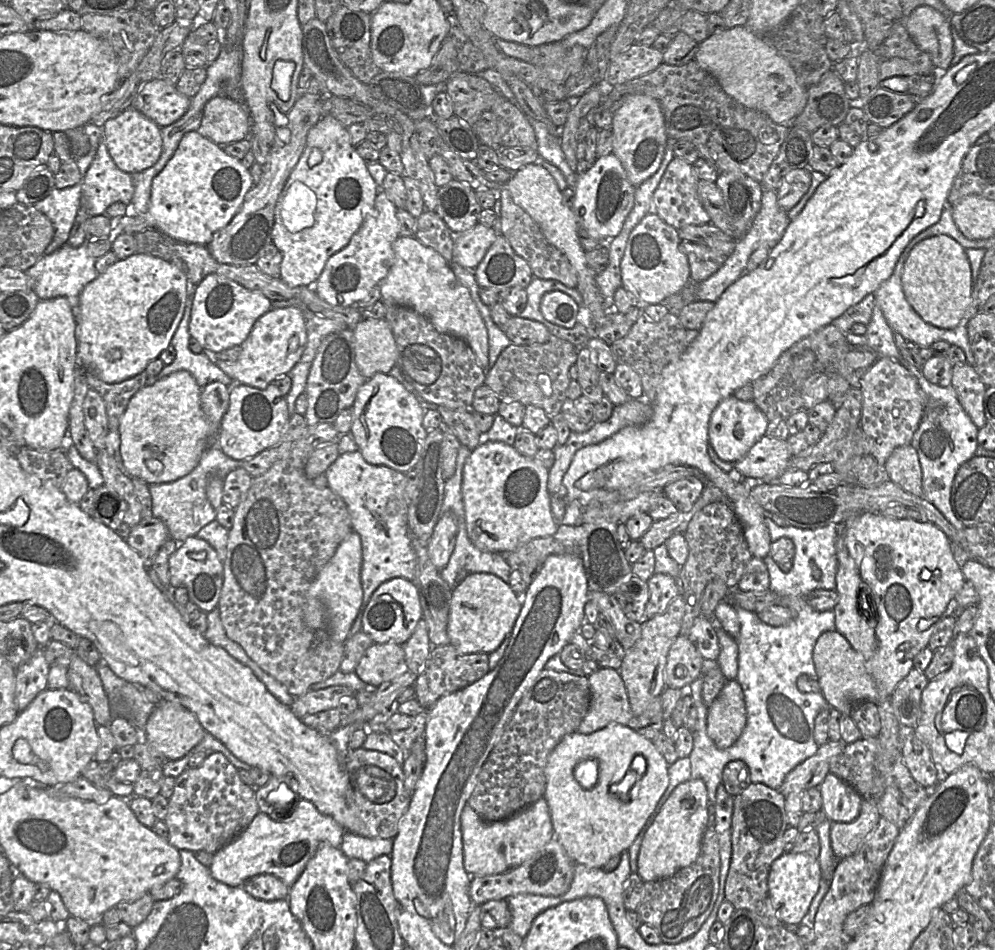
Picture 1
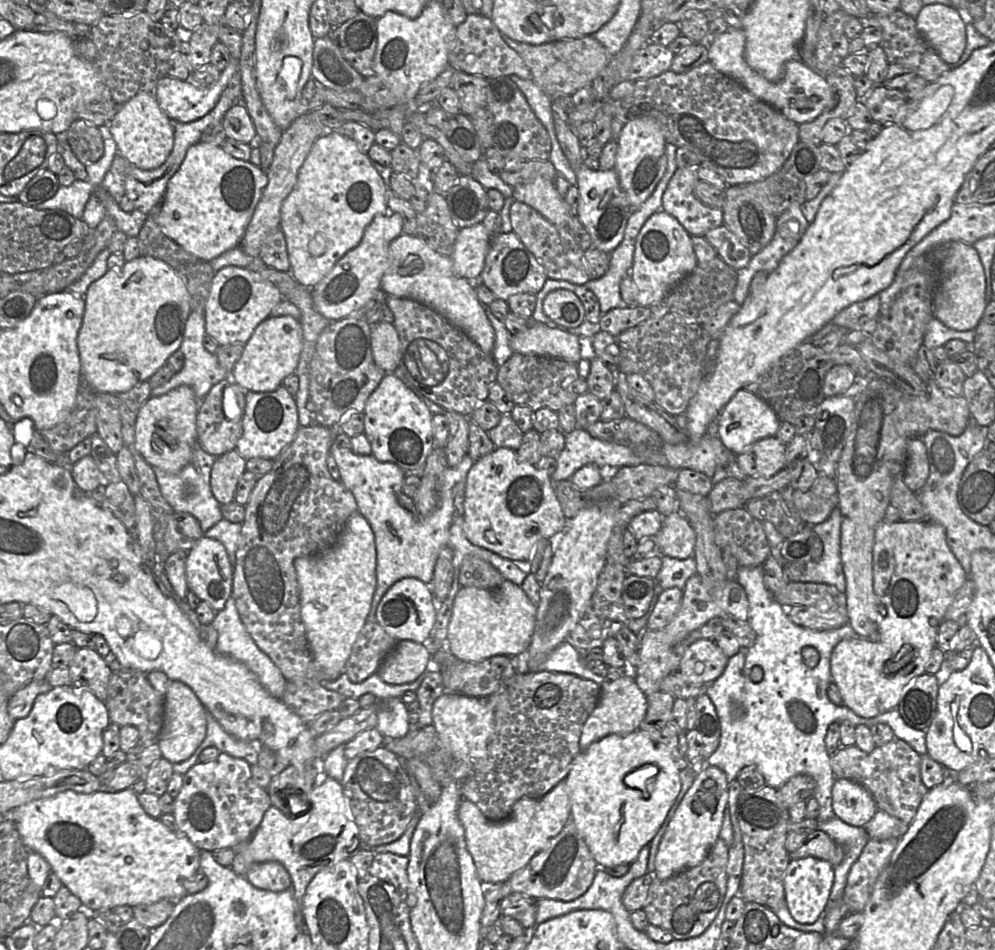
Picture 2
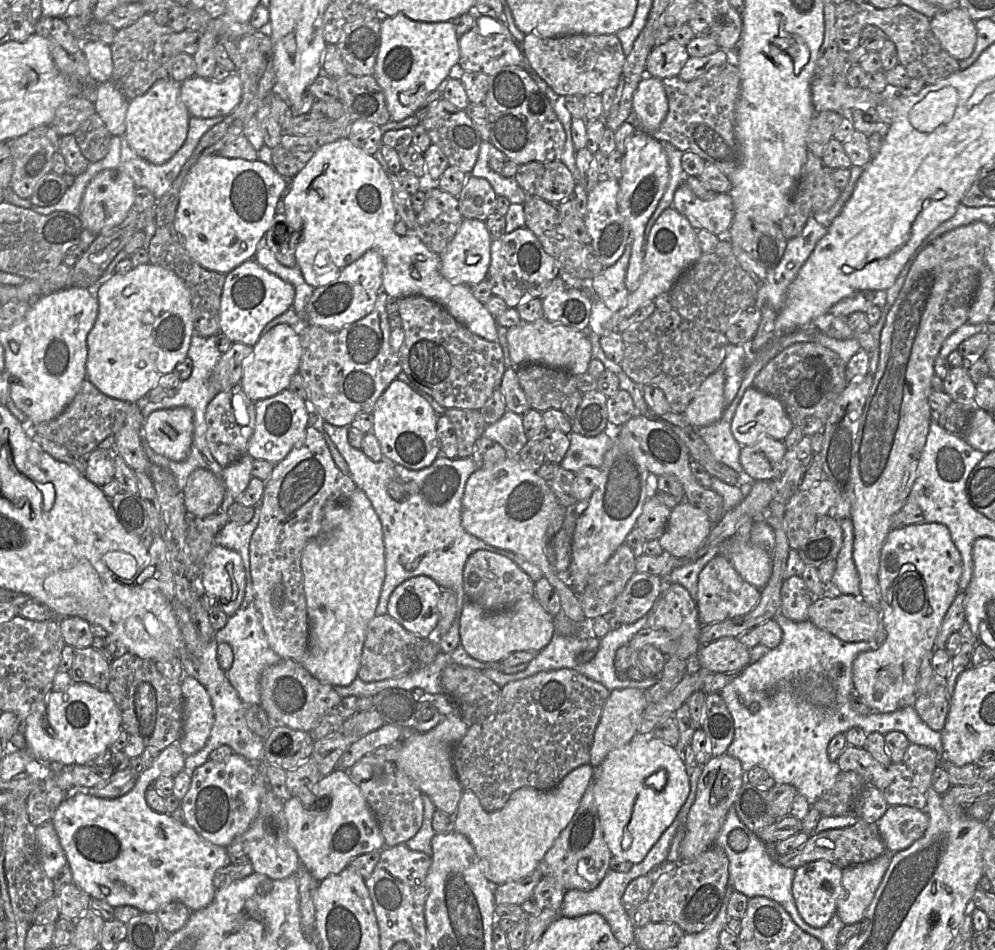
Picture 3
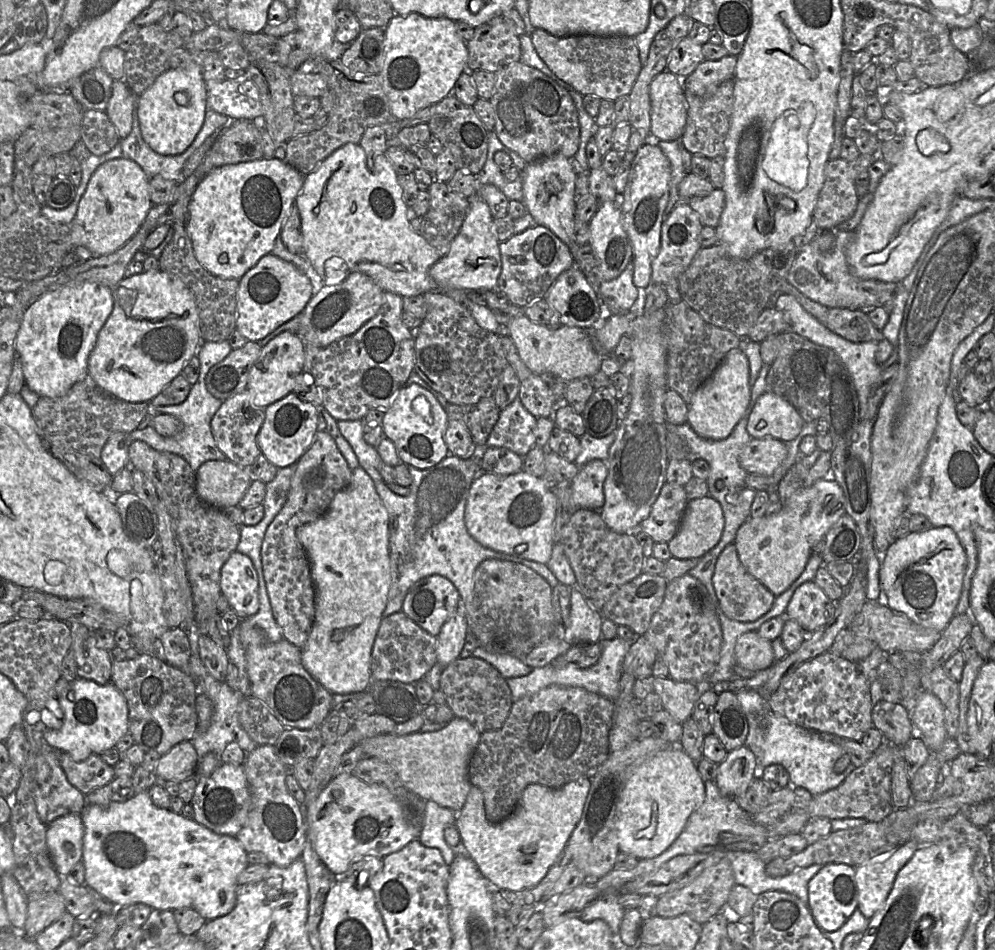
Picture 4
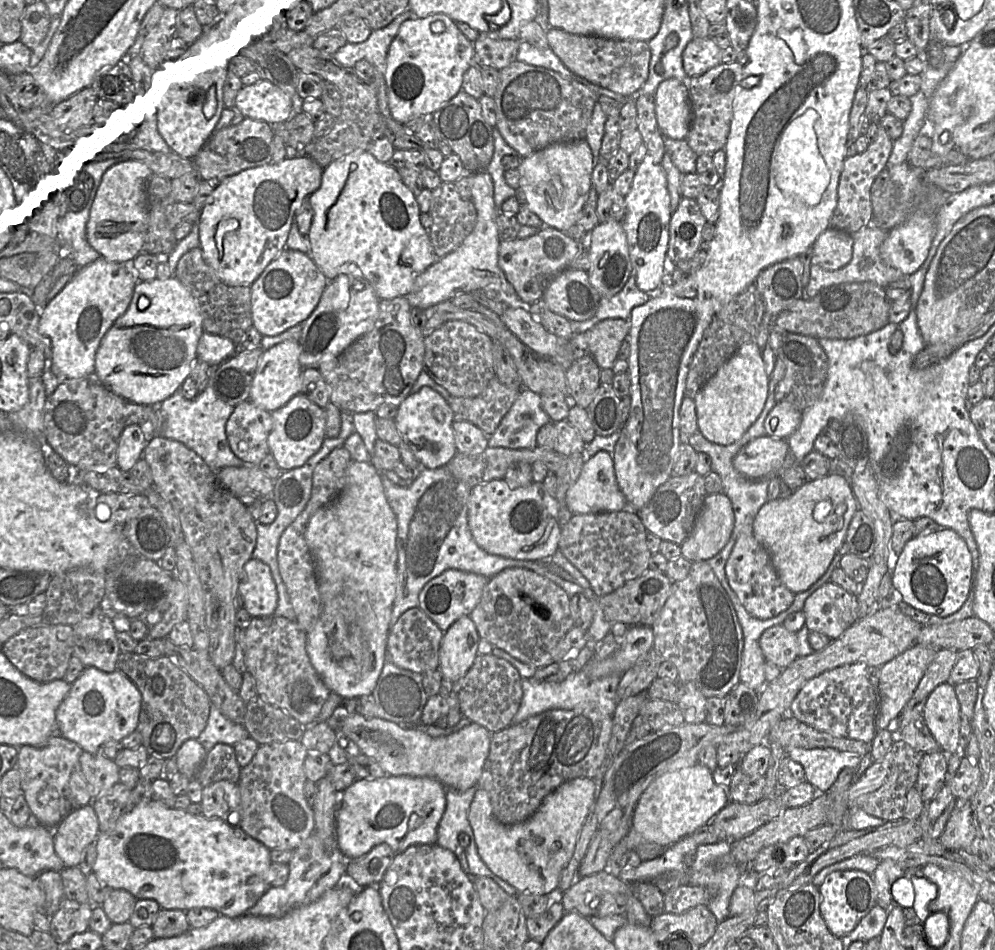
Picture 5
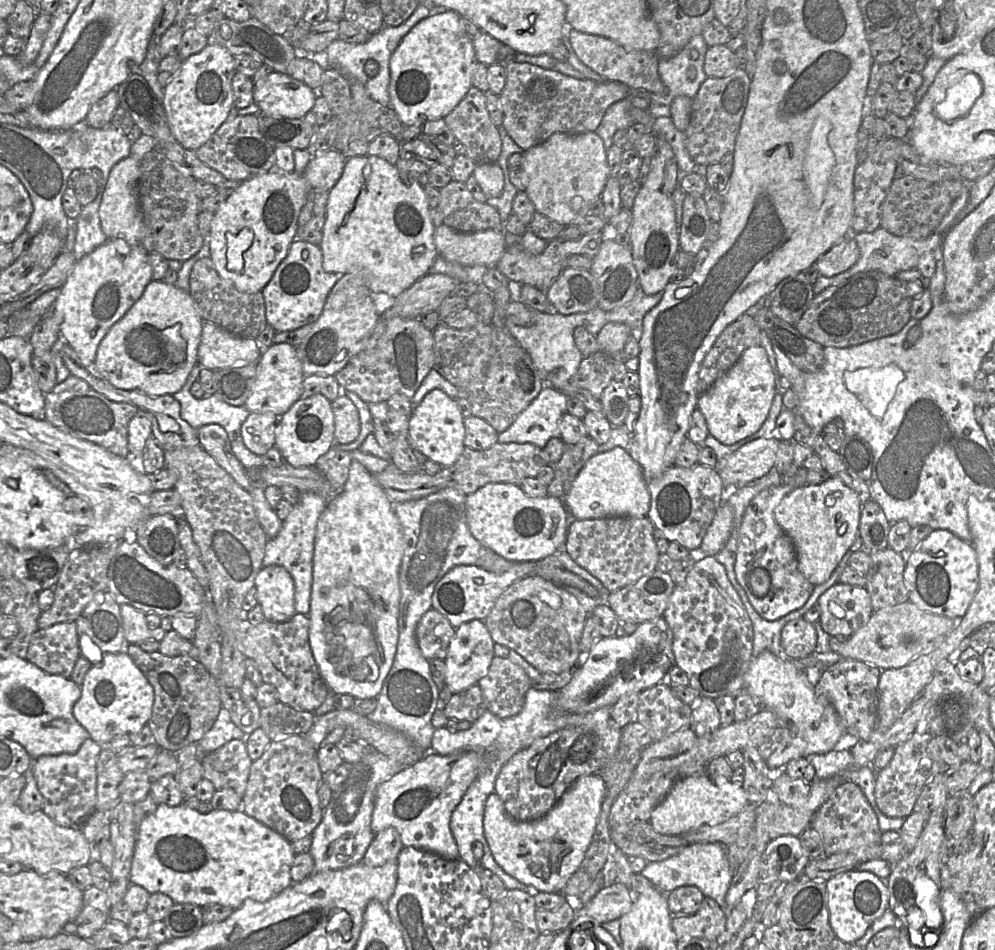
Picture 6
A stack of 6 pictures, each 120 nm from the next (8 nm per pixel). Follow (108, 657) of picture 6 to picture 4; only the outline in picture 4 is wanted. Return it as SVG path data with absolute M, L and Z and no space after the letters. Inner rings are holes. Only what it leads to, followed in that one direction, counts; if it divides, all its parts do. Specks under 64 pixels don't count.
M77 678L70 682L57 698L63 712L59 729L46 730L45 742L52 748L68 755L75 762L82 762L92 755L115 748L129 733L129 710L123 694L111 683L99 685L94 681Z

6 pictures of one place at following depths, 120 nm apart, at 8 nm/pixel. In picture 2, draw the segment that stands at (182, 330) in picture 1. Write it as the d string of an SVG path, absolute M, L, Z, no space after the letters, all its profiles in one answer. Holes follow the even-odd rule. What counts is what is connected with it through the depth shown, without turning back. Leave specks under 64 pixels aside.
M191 311L185 323L183 338L179 348L184 355L184 366L168 382L151 389L150 397L161 396L181 385L187 385L192 388L197 401L200 402L215 384L228 378L227 372L220 366L216 355L204 348L203 340L205 336L204 314Z

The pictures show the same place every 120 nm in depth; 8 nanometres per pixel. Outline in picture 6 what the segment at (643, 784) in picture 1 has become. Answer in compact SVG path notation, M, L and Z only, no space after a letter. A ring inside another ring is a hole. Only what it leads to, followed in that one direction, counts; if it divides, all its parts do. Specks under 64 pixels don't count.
M699 774L679 779L665 799L651 813L650 824L664 835L683 835L703 825L715 825L735 816L750 805L742 785L729 780L714 782L708 774Z

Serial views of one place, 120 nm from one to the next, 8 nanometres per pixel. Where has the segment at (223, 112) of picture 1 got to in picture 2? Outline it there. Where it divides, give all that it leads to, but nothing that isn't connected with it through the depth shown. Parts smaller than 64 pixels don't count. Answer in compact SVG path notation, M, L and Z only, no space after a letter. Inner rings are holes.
M242 101L236 102L225 113L222 125L227 139L250 144L256 137L255 126Z

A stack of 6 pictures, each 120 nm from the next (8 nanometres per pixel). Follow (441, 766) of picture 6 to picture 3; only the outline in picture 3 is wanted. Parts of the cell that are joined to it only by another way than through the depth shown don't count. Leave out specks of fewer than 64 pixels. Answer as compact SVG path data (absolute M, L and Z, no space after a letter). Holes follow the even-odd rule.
M337 768L327 776L322 776L314 786L312 794L312 797L307 798L313 800L310 806L304 805L301 799L294 796L284 801L284 814L288 825L288 839L299 856L301 866L306 868L317 882L340 873L357 856L381 851L386 847L379 825L365 797L346 770Z

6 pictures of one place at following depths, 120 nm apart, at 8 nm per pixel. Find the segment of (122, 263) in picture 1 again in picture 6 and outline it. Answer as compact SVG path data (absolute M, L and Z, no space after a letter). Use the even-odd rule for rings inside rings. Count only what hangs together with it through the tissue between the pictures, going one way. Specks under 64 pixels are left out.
M152 280L142 296L116 322L101 341L94 365L112 386L121 390L141 391L149 396L174 395L185 385L192 369L198 364L198 348L204 321L194 299L176 285Z

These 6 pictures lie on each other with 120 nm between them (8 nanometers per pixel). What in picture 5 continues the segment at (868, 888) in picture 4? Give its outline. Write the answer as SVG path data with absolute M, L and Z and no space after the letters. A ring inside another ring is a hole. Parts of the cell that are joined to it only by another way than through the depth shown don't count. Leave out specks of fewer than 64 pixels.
M882 860L873 872L872 879L877 890L877 906L887 911L896 906L893 901L895 882L905 876L907 872L891 860Z

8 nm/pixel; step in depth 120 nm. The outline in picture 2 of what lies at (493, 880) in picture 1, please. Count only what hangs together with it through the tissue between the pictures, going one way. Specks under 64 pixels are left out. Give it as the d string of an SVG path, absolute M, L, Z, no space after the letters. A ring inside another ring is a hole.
M570 814L570 819L569 821L566 823L566 825L564 826L564 828L562 829L562 831L555 836L550 842L549 844L540 852L538 852L530 861L529 863L522 869L520 869L519 871L517 871L516 873L514 873L506 882L506 884L508 884L512 890L512 892L515 893L523 893L526 894L530 897L536 898L536 899L544 899L544 898L548 898L548 899L557 899L557 900L561 900L561 901L571 901L574 900L580 896L582 896L584 893L587 892L587 890L589 889L589 887L591 886L591 884L593 883L595 874L597 872L597 870L599 869L599 866L597 864L597 862L595 861L594 857L592 856L586 842L585 839L583 838L582 834L579 832L579 830L577 829L576 825L574 824L574 822L571 820L571 814Z

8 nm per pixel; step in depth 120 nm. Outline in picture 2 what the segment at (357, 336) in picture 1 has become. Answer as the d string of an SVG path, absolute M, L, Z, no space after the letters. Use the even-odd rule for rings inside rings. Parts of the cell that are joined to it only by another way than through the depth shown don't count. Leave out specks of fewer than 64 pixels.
M378 322L371 325L371 345L375 364L391 373L398 367L400 341L392 323Z

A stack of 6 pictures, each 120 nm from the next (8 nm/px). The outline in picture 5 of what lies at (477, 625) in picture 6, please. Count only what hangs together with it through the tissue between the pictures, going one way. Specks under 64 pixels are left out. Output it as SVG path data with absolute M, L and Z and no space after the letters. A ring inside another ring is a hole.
M470 616L459 618L444 632L438 670L445 680L454 683L467 673L478 655L480 639Z

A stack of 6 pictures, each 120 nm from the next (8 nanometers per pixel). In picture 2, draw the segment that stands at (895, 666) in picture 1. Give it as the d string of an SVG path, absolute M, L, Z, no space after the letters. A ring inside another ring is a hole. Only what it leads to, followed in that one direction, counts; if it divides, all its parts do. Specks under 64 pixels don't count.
M928 519L896 523L883 520L877 525L873 548L873 587L880 602L880 639L876 642L861 638L843 639L833 649L830 658L832 683L838 687L844 706L863 718L897 708L910 682L926 672L939 626L966 579L967 574L950 549L942 525Z

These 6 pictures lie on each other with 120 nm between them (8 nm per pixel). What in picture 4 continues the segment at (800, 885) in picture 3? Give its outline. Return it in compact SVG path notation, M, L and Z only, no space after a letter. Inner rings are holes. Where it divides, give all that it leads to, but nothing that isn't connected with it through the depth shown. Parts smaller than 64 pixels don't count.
M840 863L824 865L808 883L808 901L811 914L822 931L834 932L841 928L857 909L859 893L855 868Z

